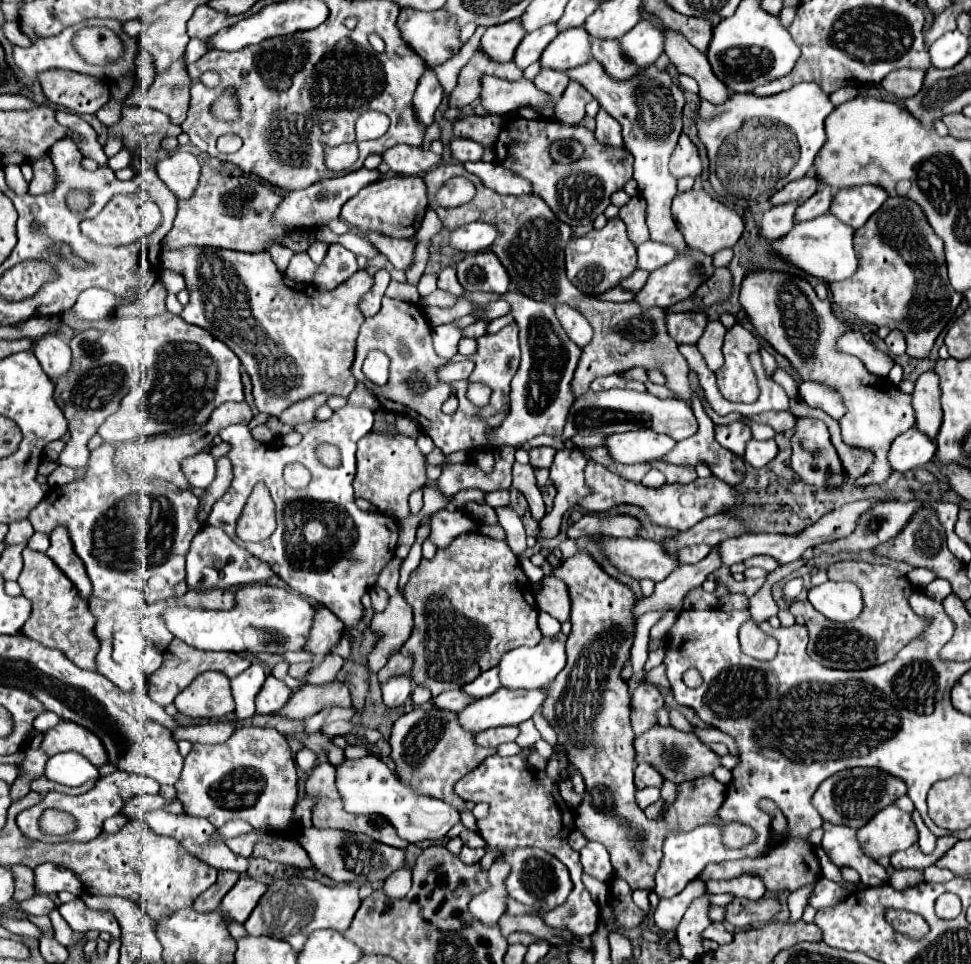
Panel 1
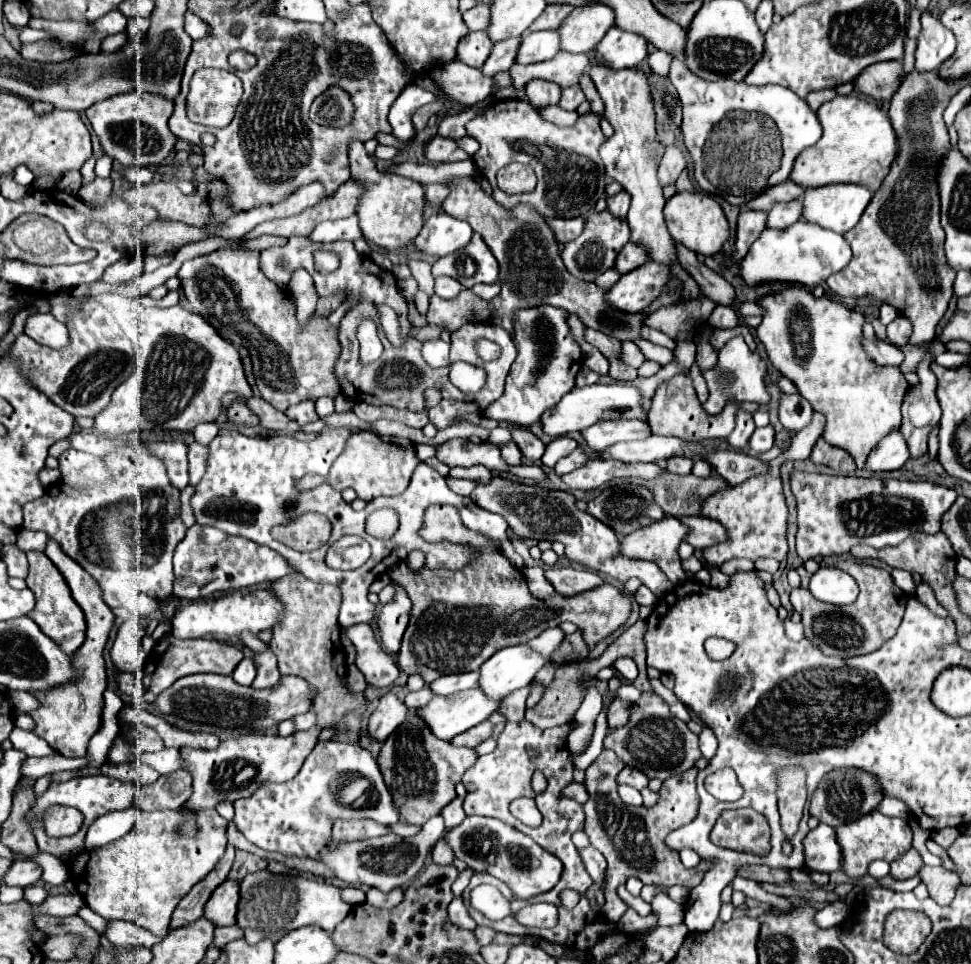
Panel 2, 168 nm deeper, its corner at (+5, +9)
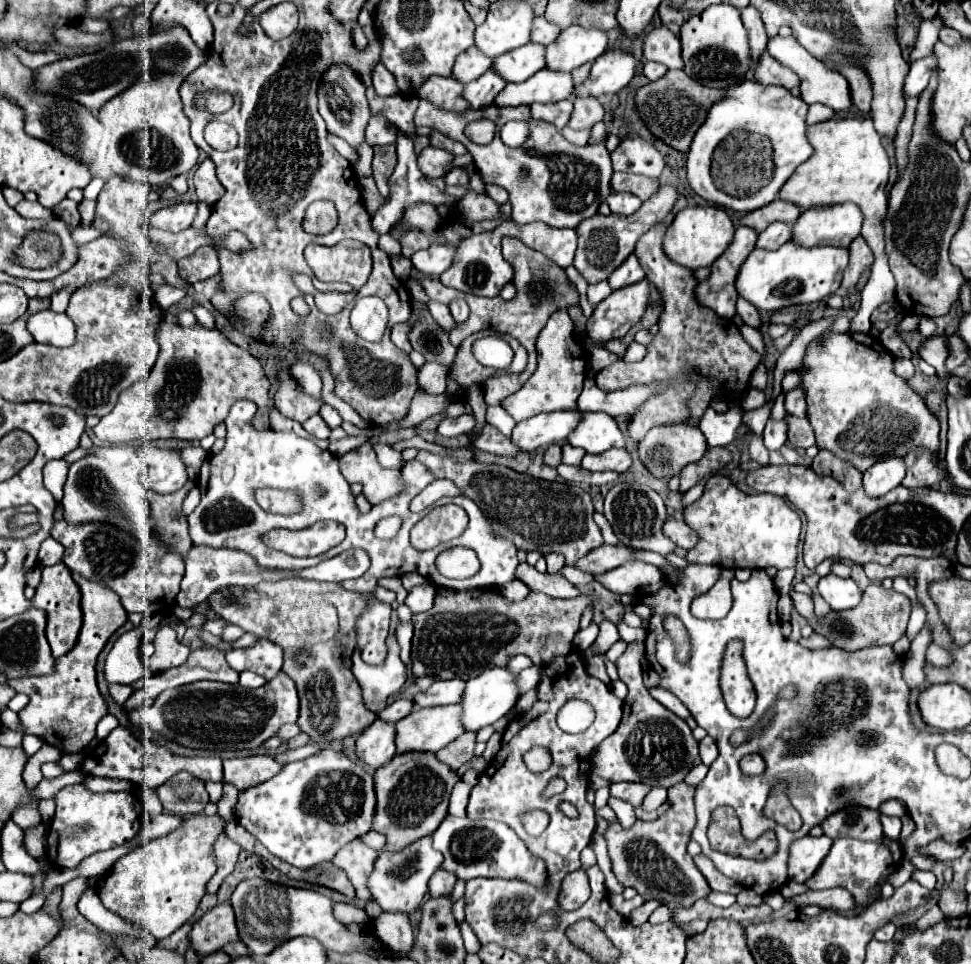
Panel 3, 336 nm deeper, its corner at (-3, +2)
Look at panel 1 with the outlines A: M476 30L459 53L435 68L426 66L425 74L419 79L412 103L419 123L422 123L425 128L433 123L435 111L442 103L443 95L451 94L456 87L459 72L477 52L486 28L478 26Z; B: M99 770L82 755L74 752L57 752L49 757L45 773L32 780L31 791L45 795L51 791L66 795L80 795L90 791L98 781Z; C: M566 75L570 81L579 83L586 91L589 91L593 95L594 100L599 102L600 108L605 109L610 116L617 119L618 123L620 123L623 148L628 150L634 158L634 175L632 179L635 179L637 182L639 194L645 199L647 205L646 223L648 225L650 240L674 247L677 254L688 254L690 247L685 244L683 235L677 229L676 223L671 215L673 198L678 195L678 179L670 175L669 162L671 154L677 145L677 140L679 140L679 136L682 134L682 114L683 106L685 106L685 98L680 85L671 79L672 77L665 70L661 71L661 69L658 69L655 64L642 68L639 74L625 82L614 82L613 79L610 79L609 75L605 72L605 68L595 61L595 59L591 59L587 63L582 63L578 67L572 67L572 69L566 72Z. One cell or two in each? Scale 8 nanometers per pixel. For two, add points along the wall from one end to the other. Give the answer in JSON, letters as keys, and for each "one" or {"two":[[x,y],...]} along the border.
{"A":{"two":[[433,68],[433,76],[444,93]]},"B":{"two":[[43,775],[69,786],[78,786],[90,778],[97,779]]},"C":"one"}

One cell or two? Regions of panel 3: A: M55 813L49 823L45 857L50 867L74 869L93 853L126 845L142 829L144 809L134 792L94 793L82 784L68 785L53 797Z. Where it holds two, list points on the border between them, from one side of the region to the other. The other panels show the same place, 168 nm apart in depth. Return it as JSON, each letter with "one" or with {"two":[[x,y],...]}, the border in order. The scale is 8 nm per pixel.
{"A":"one"}

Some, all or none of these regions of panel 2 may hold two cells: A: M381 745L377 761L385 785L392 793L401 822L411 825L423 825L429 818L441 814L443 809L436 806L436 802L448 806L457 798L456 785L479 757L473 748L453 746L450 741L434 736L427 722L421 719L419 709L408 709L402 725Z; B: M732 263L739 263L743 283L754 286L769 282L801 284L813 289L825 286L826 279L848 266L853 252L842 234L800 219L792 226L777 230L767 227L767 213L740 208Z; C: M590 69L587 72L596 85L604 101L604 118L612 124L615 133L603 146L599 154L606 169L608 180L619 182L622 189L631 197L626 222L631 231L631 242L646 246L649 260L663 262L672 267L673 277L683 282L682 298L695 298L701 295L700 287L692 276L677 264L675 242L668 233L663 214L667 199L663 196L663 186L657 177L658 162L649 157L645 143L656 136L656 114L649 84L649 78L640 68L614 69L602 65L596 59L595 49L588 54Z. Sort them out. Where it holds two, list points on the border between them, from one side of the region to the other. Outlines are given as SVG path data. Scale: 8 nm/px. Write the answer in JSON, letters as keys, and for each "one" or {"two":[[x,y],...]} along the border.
{"A":"one","B":{"two":[[766,226],[750,245],[738,262]]},"C":"one"}

